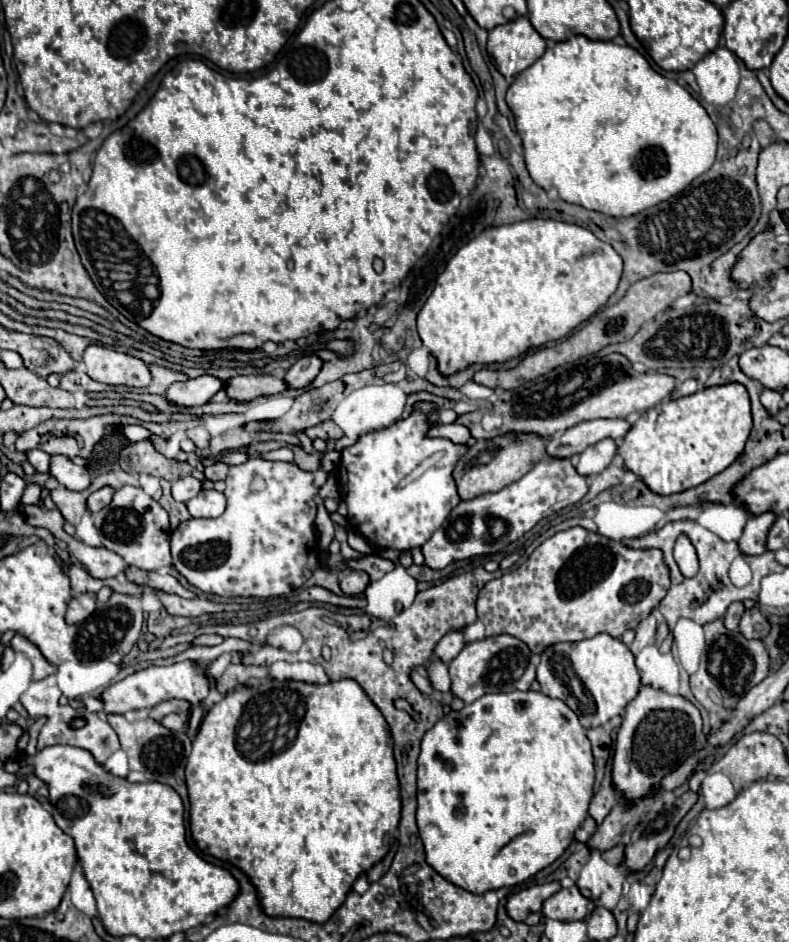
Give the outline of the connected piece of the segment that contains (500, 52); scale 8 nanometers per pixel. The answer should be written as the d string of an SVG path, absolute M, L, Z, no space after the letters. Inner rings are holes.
M526 16L496 26L488 32L488 54L506 80L514 80L546 52L546 40Z

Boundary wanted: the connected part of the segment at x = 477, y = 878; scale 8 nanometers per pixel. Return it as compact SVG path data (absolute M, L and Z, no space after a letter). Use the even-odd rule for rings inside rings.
M508 692L508 694L488 694L480 700L464 706L460 712L446 714L432 730L428 730L422 738L420 756L418 756L418 808L416 808L416 822L420 830L420 838L426 850L426 862L450 884L464 888L472 894L484 894L498 888L508 888L522 884L542 868L550 866L554 860L562 856L562 852L572 844L576 828L584 822L588 816L588 804L592 798L592 786L594 786L594 762L592 762L592 750L588 744L586 728L580 724L578 716L562 702L552 700L544 696L542 692Z

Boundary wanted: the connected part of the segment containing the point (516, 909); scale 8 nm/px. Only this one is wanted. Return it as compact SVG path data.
M550 882L550 884L542 884L542 886L530 886L526 890L520 890L508 898L506 912L512 920L524 922L530 912L540 912L544 900L548 900L558 890L560 890L558 882Z

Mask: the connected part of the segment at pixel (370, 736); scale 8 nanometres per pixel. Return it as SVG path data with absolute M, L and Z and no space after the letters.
M266 678L258 688L234 688L218 704L210 708L210 712L200 724L200 730L192 744L192 754L186 762L186 786L190 798L190 834L196 848L204 856L214 856L218 860L238 866L256 886L256 894L264 914L272 918L304 918L314 924L328 922L332 914L344 904L356 878L368 872L376 862L380 862L388 854L390 848L384 848L386 838L394 838L394 830L398 828L400 820L400 786L396 776L396 762L392 754L388 722L354 680L338 680L320 686L290 680L278 682L274 678Z

